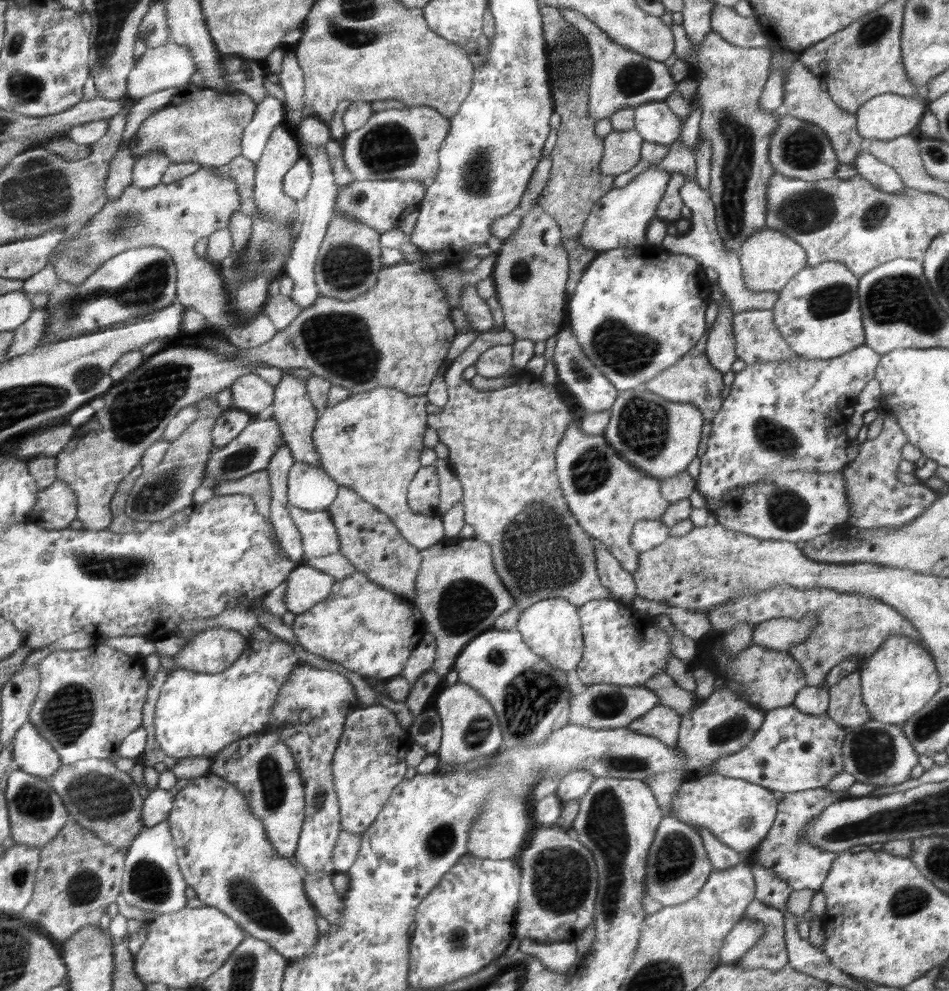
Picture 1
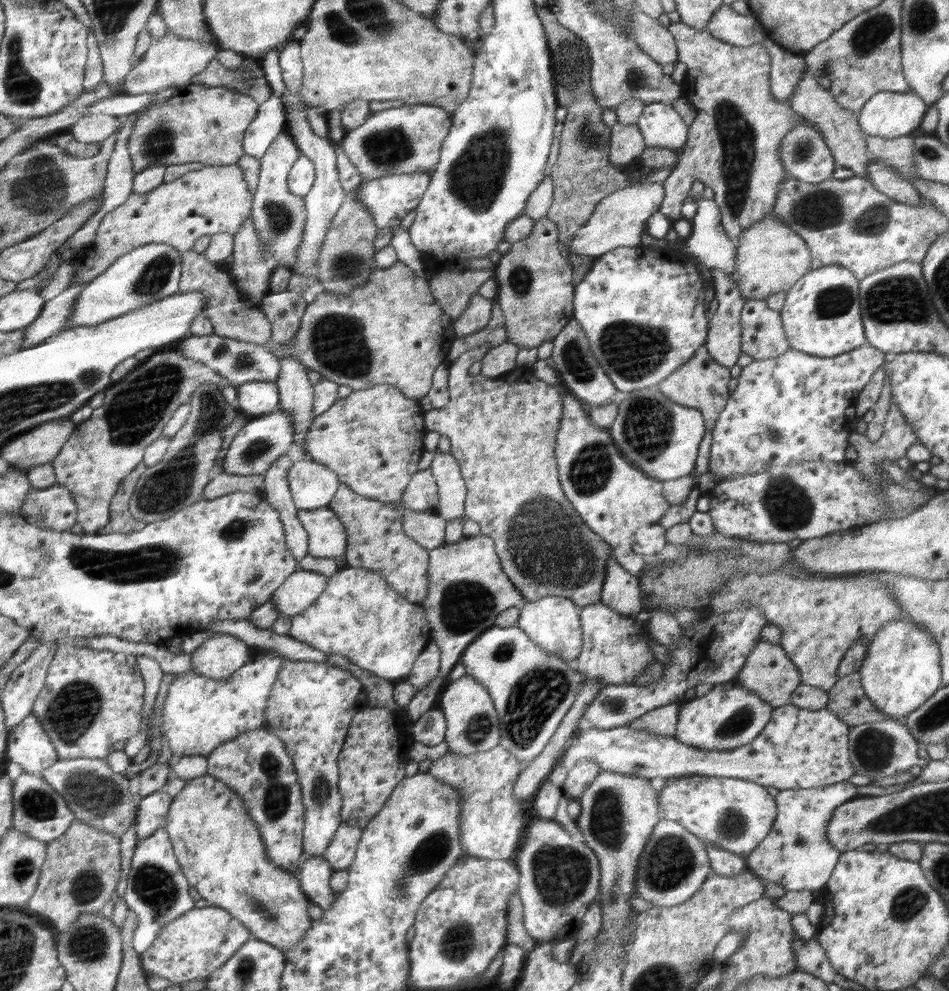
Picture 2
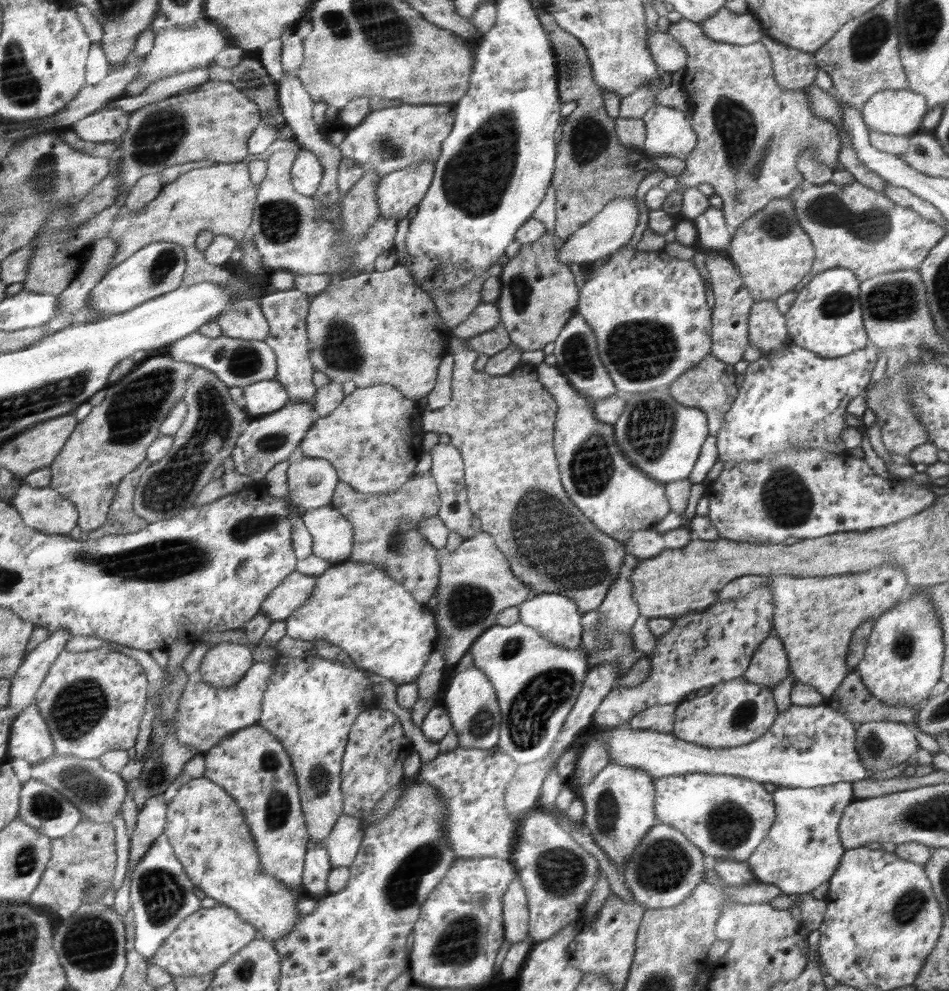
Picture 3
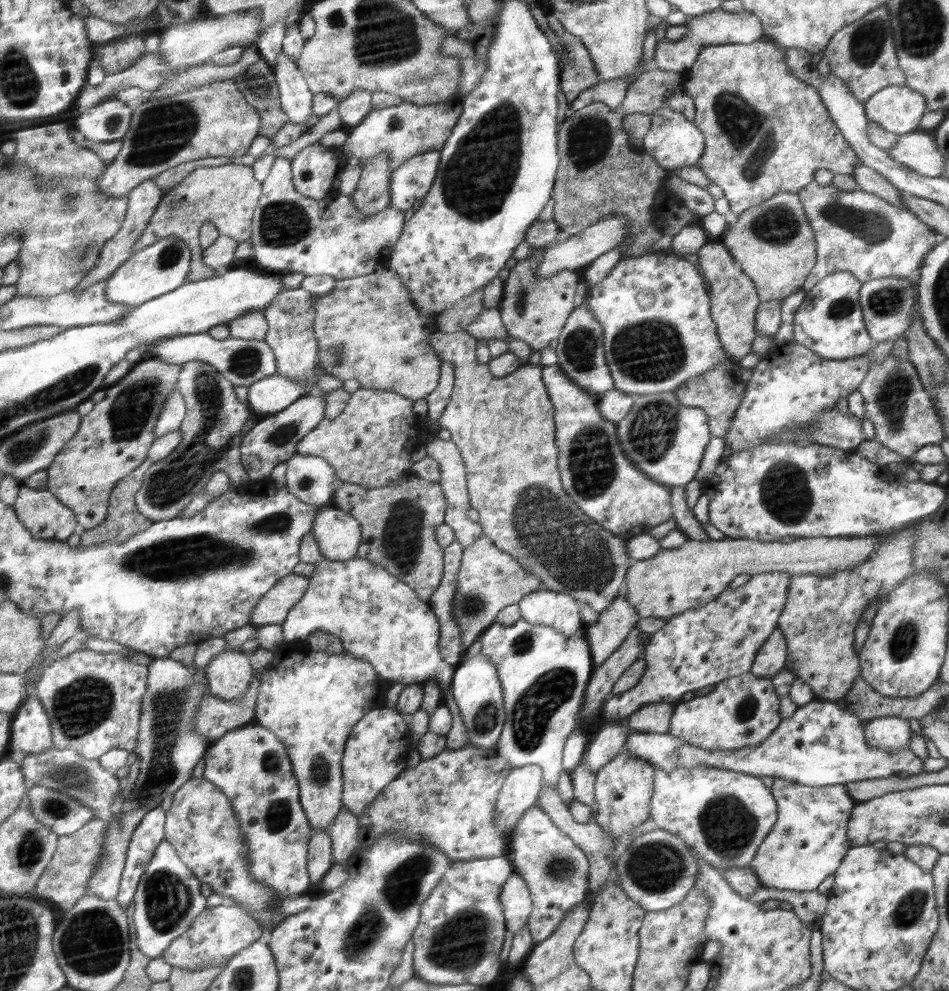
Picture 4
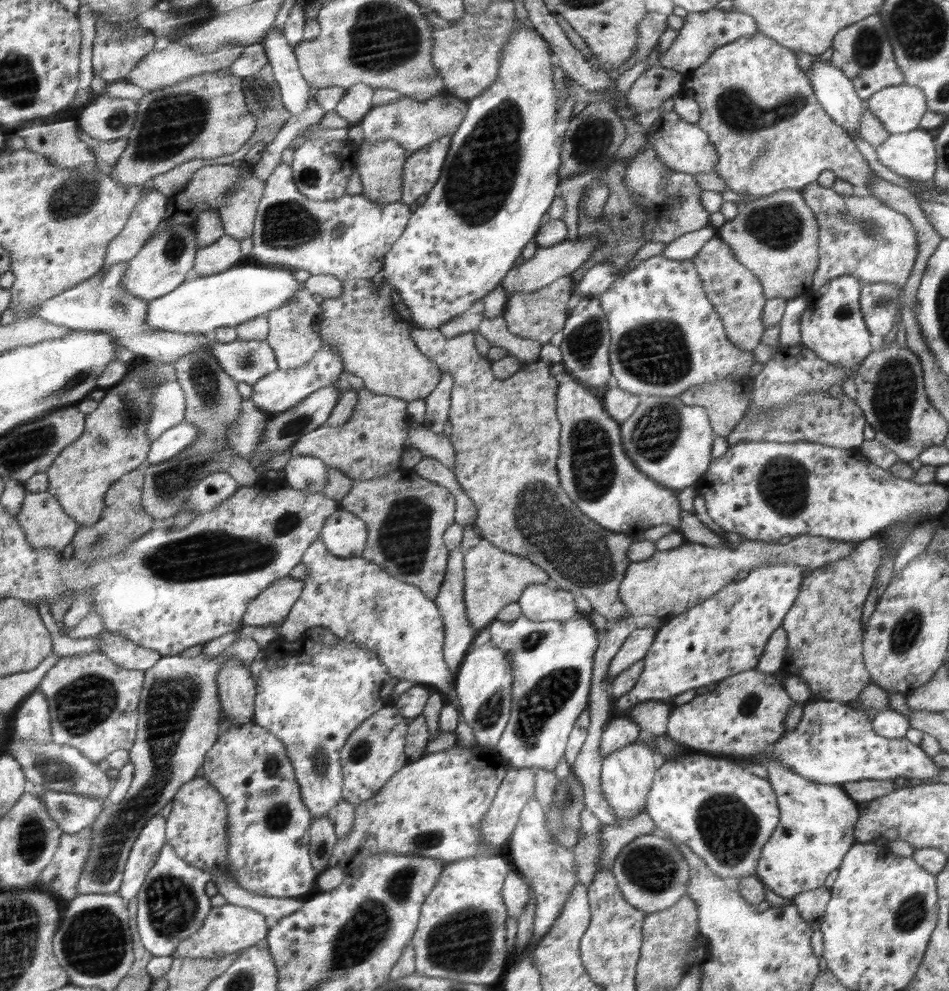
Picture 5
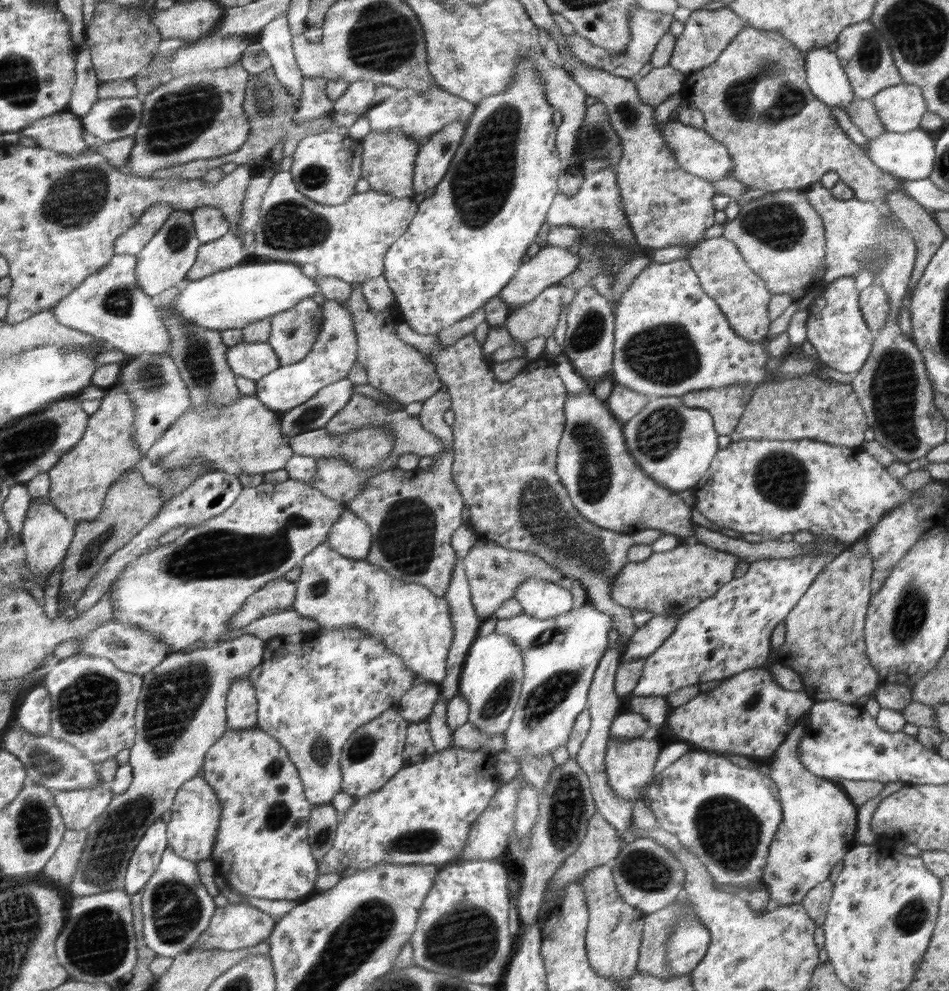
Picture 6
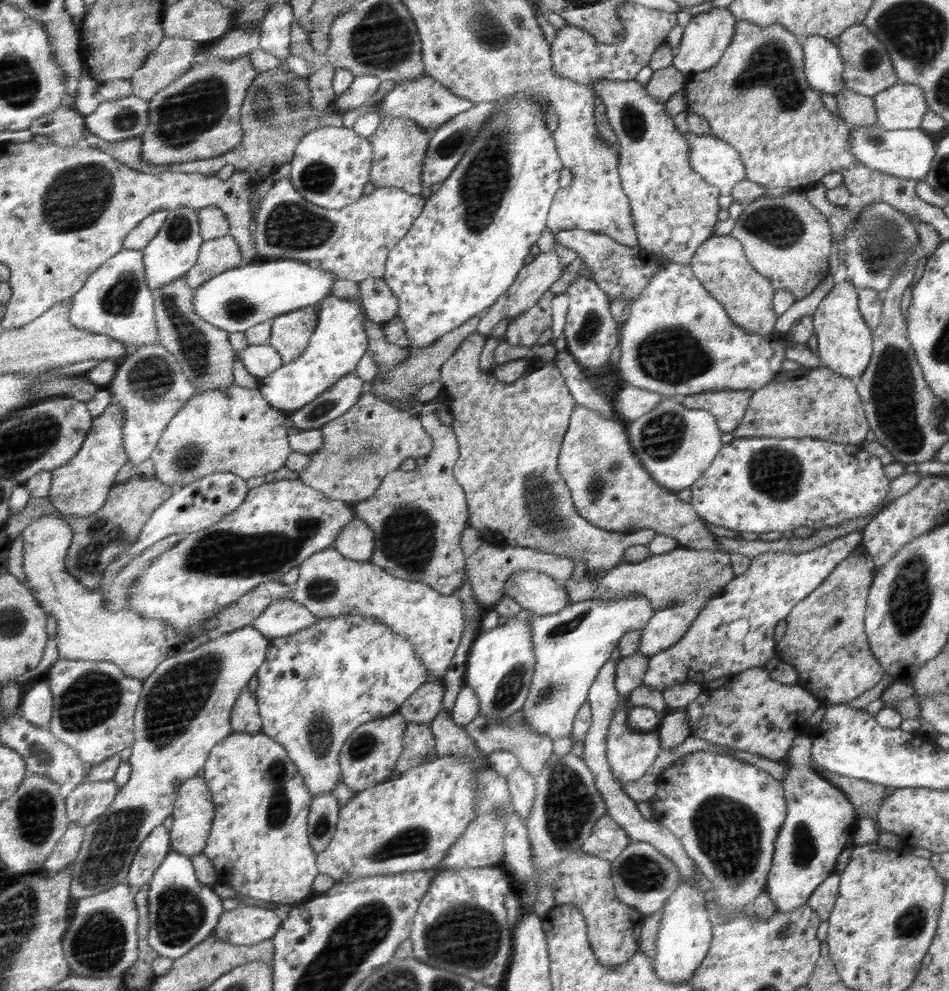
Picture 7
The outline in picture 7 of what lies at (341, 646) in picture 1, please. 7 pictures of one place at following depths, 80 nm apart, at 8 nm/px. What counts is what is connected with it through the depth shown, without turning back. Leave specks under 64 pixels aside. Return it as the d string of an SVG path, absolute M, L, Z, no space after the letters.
M334 546L309 556L298 570L299 575L290 594L292 600L305 606L317 618L353 614L390 624L395 632L406 636L414 644L415 656L427 665L432 680L446 674L463 630L472 627L477 634L480 632L483 611L477 605L475 620L465 622L463 602L457 591L448 595L440 593L429 584L392 576L370 560L350 560Z

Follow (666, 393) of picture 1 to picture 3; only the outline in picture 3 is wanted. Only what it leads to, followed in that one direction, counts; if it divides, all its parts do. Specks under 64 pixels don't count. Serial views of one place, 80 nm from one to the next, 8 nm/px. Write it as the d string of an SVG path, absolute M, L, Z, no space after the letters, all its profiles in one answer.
M712 355L707 357L699 367L687 372L680 379L676 379L674 383L668 386L668 389L680 404L703 409L708 415L711 433L718 435L721 428L724 427L727 412L732 408L732 404L734 404L739 394L739 389L734 385L739 374L735 371L732 364L717 360Z

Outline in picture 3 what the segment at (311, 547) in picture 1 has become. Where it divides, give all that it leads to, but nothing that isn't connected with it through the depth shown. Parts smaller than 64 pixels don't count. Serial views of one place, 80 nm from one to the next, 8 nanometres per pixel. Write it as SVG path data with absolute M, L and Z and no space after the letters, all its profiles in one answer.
M330 504L303 510L300 517L313 537L313 554L331 563L350 560L355 548L352 521Z

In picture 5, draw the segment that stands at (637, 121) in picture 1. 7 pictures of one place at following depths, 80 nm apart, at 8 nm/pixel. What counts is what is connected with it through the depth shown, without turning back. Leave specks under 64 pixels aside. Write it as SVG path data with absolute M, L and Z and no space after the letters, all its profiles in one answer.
M674 111L660 113L655 126L646 132L649 144L654 144L659 160L667 164L675 172L694 173L716 172L714 165L718 166L719 151L708 140L706 132L697 123L682 120Z

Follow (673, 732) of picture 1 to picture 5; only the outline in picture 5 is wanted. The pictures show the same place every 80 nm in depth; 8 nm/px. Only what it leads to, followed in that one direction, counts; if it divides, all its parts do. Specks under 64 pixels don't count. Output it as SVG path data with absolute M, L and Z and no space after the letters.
M647 700L631 709L630 719L642 729L642 735L658 737L667 733L673 705L660 700Z

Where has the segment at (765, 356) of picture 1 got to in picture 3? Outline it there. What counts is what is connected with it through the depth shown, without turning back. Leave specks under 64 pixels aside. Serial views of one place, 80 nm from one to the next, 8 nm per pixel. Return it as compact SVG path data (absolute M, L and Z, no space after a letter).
M756 301L755 306L750 312L749 318L749 346L757 346L764 355L774 354L778 352L780 348L784 346L786 340L787 326L785 316L776 309L776 303L774 301Z

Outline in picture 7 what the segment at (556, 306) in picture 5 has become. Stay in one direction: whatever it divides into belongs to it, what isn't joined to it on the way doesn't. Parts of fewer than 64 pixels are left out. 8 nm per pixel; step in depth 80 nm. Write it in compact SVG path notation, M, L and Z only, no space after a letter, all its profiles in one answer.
M549 290L530 311L504 324L506 342L519 347L538 343L543 332L552 326L552 298L554 293Z

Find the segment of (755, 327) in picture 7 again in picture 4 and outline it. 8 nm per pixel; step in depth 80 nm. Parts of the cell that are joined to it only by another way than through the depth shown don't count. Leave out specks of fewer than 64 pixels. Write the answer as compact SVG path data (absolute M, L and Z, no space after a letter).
M720 241L708 242L700 247L698 262L708 277L710 286L710 302L712 302L712 318L717 328L721 349L732 361L741 361L751 352L751 344L758 336L755 331L755 314L759 310L759 290L754 281L744 273L740 262L736 261L730 249Z

